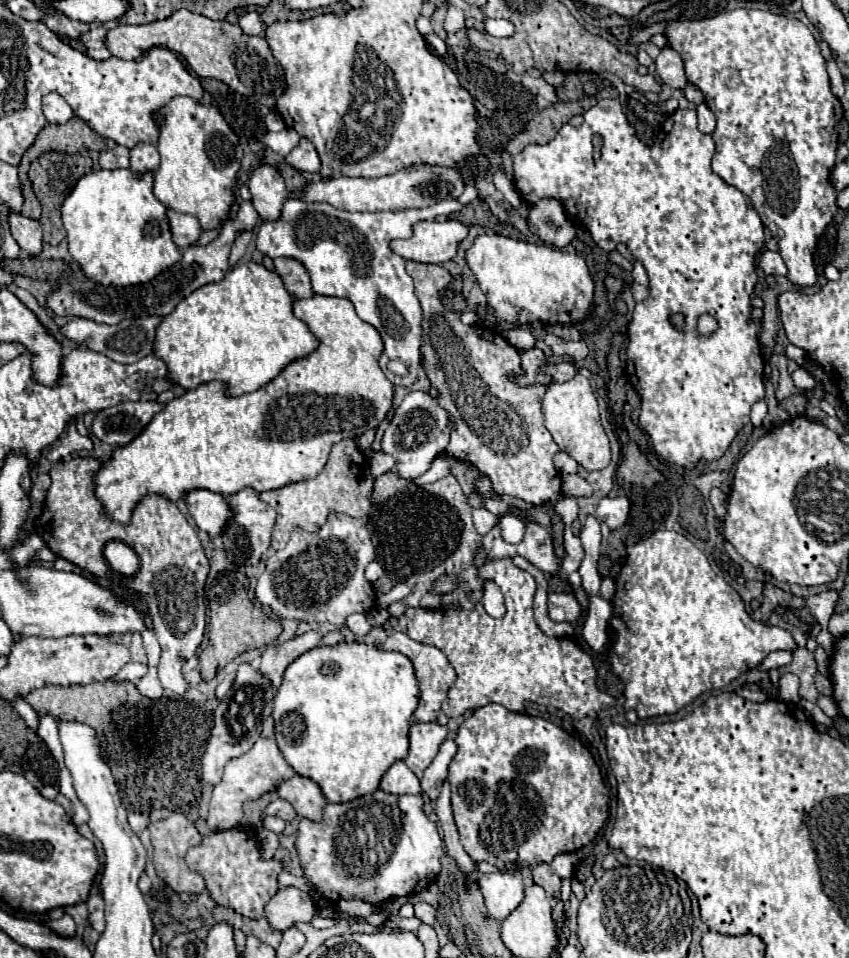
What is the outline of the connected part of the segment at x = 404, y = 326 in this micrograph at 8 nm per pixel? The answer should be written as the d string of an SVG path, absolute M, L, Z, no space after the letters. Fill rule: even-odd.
M289 198L281 210L279 220L265 220L257 230L257 250L263 252L269 258L293 258L305 266L305 270L311 276L311 288L315 294L323 296L337 296L347 298L353 302L355 312L361 320L369 322L383 338L383 354L379 358L379 366L383 374L395 384L395 386L411 386L417 382L417 372L421 368L421 344L423 344L423 310L419 306L419 300L413 292L413 280L405 272L405 260L391 250L391 242L397 238L411 238L413 226L419 220L433 220L435 216L449 216L451 212L459 212L463 204L455 198L443 200L427 210L387 210L387 212L347 212L339 210L325 202L303 202L299 198ZM399 358L407 362L409 374L405 378L395 376L387 370L387 362Z

